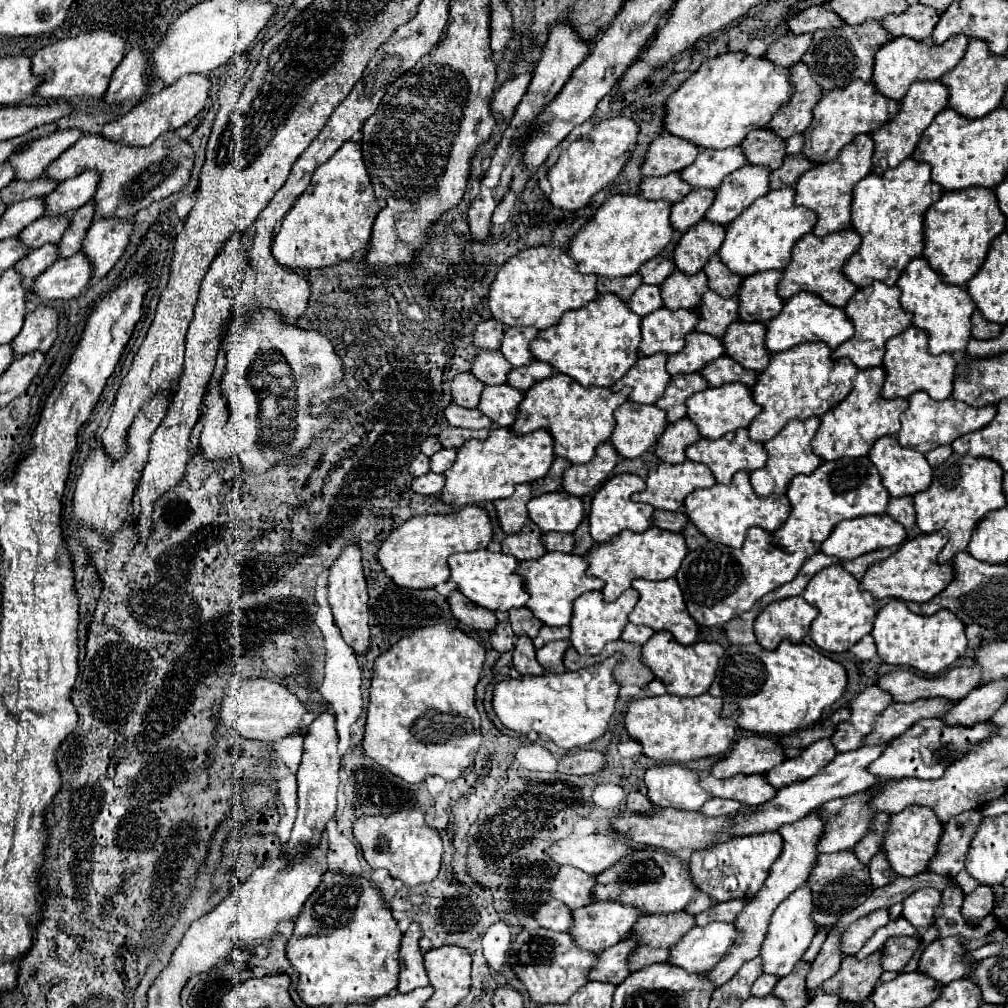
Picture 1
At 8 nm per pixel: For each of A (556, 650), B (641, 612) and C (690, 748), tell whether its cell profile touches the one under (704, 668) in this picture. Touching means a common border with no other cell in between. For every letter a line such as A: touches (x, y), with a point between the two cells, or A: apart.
A: apart
B: touches (674, 637)
C: touches (685, 696)

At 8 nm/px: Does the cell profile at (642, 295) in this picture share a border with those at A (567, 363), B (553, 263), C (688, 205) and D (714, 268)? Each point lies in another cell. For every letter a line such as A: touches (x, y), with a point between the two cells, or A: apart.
A: touches (632, 311)
B: apart
C: apart
D: apart

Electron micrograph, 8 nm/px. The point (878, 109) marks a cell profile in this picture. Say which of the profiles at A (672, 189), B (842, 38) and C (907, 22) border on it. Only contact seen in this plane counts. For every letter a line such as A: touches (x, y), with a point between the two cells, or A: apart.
A: apart
B: touches (848, 84)
C: apart

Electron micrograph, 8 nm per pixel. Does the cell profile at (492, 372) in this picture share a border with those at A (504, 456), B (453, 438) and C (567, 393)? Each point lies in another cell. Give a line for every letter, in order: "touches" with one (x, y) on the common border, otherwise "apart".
A: apart
B: apart
C: apart

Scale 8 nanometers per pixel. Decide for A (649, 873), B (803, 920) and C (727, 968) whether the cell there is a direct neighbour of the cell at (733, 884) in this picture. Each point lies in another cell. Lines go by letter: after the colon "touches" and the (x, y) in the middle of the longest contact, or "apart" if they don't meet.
A: touches (691, 878)
B: apart
C: touches (771, 865)

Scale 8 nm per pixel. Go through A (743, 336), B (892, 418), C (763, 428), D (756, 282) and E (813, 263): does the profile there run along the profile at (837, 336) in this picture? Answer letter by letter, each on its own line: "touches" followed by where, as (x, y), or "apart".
A: touches (764, 339)
B: apart
C: touches (803, 343)
D: touches (777, 313)
E: touches (816, 295)

